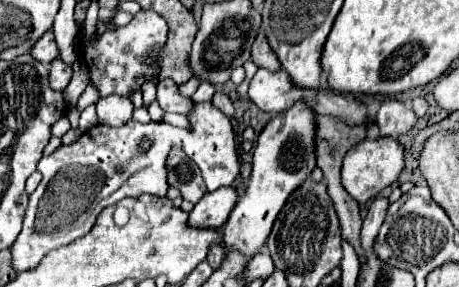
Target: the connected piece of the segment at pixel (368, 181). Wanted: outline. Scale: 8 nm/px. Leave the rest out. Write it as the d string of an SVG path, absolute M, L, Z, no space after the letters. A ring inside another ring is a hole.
M378 138L378 140L362 140L350 154L344 158L342 166L342 186L350 192L350 196L358 204L366 204L374 200L384 188L392 186L404 170L404 150L392 138Z

